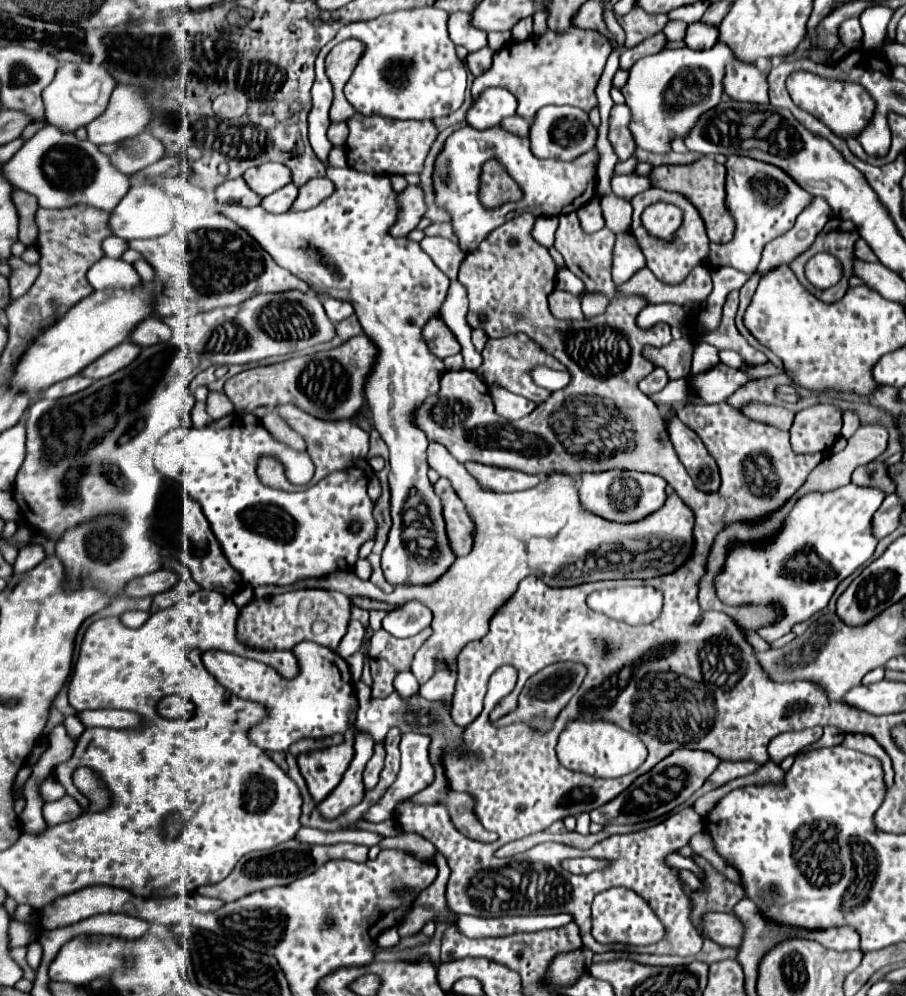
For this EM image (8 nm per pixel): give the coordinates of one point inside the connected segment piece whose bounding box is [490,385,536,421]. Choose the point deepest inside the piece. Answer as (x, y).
(509, 405)

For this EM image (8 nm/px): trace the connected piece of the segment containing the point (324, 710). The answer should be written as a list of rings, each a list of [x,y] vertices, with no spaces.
[[[298,643],[294,655],[300,665],[296,679],[282,679],[272,667],[260,661],[238,657],[224,651],[206,651],[202,655],[204,667],[234,695],[258,701],[270,709],[270,715],[250,731],[250,739],[264,751],[286,751],[292,743],[302,739],[324,739],[334,733],[346,733],[350,717],[358,711],[358,699],[352,683],[348,663],[332,649],[318,643]]]

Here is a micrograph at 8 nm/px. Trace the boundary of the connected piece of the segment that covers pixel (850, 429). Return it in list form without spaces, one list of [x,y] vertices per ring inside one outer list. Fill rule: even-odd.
[[[844,413],[844,427],[842,427],[842,437],[850,439],[850,435],[860,427],[860,421],[854,413]]]

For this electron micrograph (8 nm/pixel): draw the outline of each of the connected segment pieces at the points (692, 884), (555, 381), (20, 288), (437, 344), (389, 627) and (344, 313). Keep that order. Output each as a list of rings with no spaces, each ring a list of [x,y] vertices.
[[[678,869],[678,874],[679,879],[685,884],[689,891],[695,891],[704,887],[702,882],[698,880],[697,876],[694,873],[689,872],[689,870]]]
[[[532,367],[530,377],[534,377],[534,383],[548,389],[548,391],[558,391],[564,385],[568,385],[570,375],[568,371],[552,371],[550,367]]]
[[[10,257],[8,265],[16,265],[14,273],[10,275],[10,299],[22,297],[34,283],[40,273],[38,265],[26,265],[20,257]]]
[[[430,319],[430,323],[422,329],[422,337],[430,343],[430,351],[434,351],[438,359],[446,359],[448,355],[456,355],[460,351],[460,343],[452,337],[442,319]]]
[[[410,599],[400,607],[388,611],[388,615],[382,621],[382,627],[394,637],[412,637],[420,633],[424,627],[428,627],[430,621],[432,611],[424,603]]]
[[[324,299],[324,309],[326,309],[326,315],[330,317],[330,321],[334,321],[334,323],[340,323],[342,319],[346,319],[354,313],[350,303],[338,301],[338,299]]]

